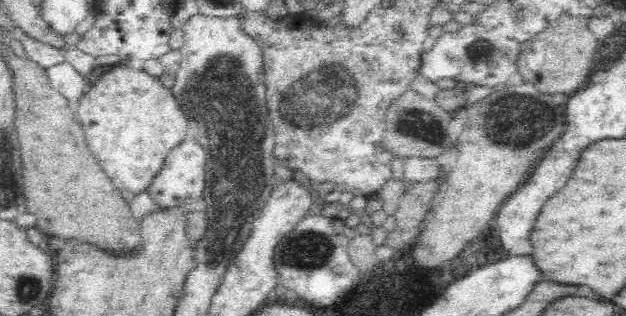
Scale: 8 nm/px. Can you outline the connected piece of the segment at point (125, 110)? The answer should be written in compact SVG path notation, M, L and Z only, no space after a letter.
M116 63L110 71L90 79L90 91L82 95L76 119L86 133L86 141L116 189L142 193L164 165L168 153L178 147L188 133L186 117L160 79L144 70L134 71L127 63Z

